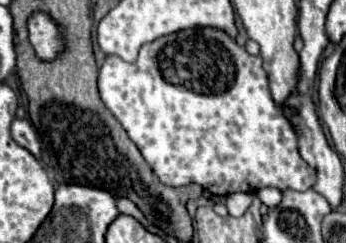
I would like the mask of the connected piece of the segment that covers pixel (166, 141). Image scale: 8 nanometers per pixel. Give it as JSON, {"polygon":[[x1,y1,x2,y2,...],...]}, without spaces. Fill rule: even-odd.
{"polygon":[[199,29,199,37,191,37,187,31,179,31,173,35,165,35,155,39,153,43,147,43,141,47,137,63,125,63,123,59,109,55,103,63,103,67,99,69,99,93,103,103,107,105,107,109,117,117,117,121,123,125,123,129,127,131,129,139,137,145,137,149,141,151,143,159,147,161,147,165,153,169,153,173,171,187,181,187,181,185,189,185,189,183,197,183,203,189,211,191,213,195,229,195,235,191,245,191,245,193,253,193,259,191,263,187,277,187,281,191,285,189,295,189,295,191,307,191,315,185,315,171,311,171,311,167,307,167,307,163,303,163,299,151,297,151,297,143,295,143,295,133,291,131,291,123,287,121,287,117,283,115,283,107,279,103,275,103,275,99,271,97,269,91,269,77,263,69,263,61,261,57,253,57,249,55,243,47,239,47,229,35,225,35,223,31,215,31,215,29],[189,47,197,47,199,51,193,51,191,55,185,55,183,51]]}

